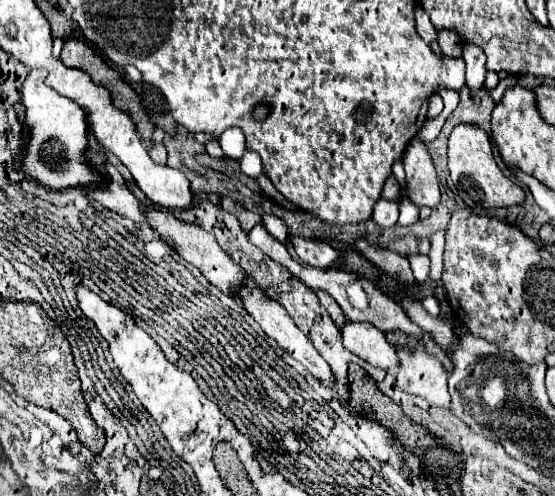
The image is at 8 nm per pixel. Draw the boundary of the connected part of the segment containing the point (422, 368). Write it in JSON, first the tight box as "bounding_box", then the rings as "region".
{"bounding_box":[396,342,450,410],"region":[[[420,342],[416,350],[396,348],[400,358],[396,384],[400,390],[420,396],[434,406],[450,410],[450,394],[448,394],[448,374],[442,364],[426,354],[424,344]]]}

